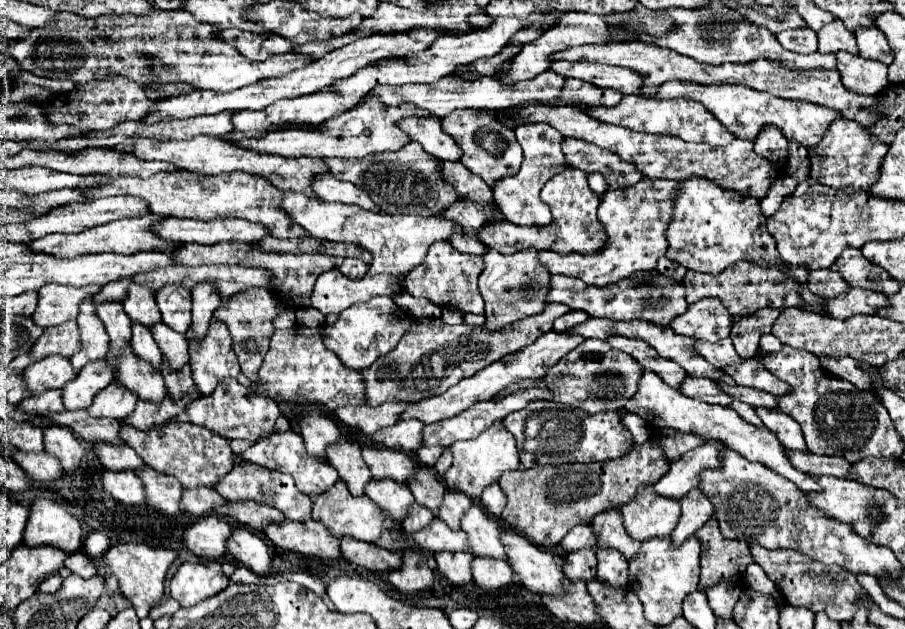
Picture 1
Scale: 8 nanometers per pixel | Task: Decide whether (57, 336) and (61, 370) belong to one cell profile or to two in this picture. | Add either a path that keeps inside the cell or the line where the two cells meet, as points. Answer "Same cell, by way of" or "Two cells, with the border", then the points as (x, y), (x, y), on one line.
Two cells, with the border (24, 373), (25, 368), (28, 368), (33, 362), (42, 360), (45, 356), (60, 354), (71, 359)

